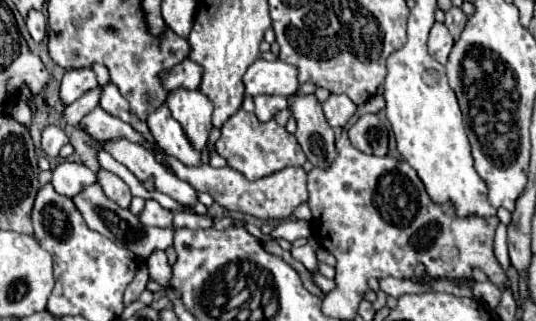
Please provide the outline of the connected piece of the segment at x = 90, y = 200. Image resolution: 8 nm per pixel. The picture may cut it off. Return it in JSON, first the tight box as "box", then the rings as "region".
{"box":[73,183,173,259],"region":[[[93,183],[93,185],[85,187],[81,193],[77,193],[73,197],[73,203],[81,211],[81,215],[83,215],[83,219],[85,219],[89,229],[109,237],[117,245],[123,245],[123,247],[131,249],[141,259],[147,259],[153,249],[167,249],[173,243],[173,227],[159,229],[159,227],[145,227],[145,225],[141,225],[141,221],[129,209],[121,209],[115,201],[111,201],[103,193],[103,187],[99,183]]]}

